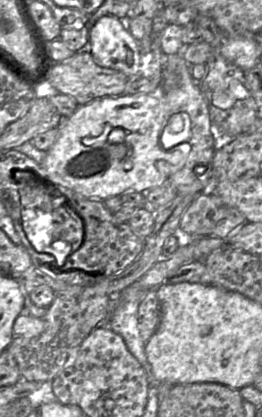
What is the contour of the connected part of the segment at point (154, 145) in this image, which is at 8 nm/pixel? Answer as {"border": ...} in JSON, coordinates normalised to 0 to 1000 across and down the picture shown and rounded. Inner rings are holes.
{"border":[[[615,213],[580,223],[466,225],[359,237],[305,252],[271,278],[233,281],[218,305],[221,329],[149,393],[206,434],[336,475],[401,480],[489,460],[553,465],[687,408],[729,360],[725,333],[641,360],[615,353],[611,326],[645,283],[641,252]]]}

